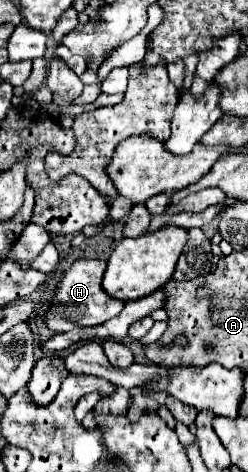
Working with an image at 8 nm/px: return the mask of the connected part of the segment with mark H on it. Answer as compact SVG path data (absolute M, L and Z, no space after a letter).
M78 260L70 266L64 278L58 282L58 292L54 296L54 306L44 314L44 322L54 332L70 332L72 328L102 324L122 310L122 300L114 300L102 292L102 276L106 270L104 260Z

